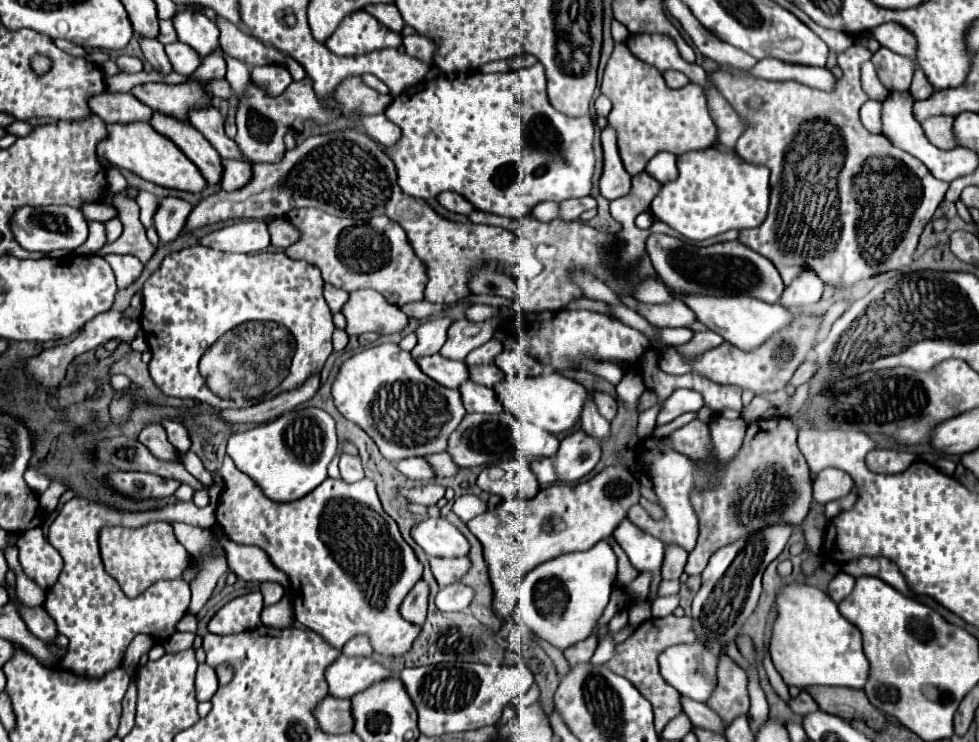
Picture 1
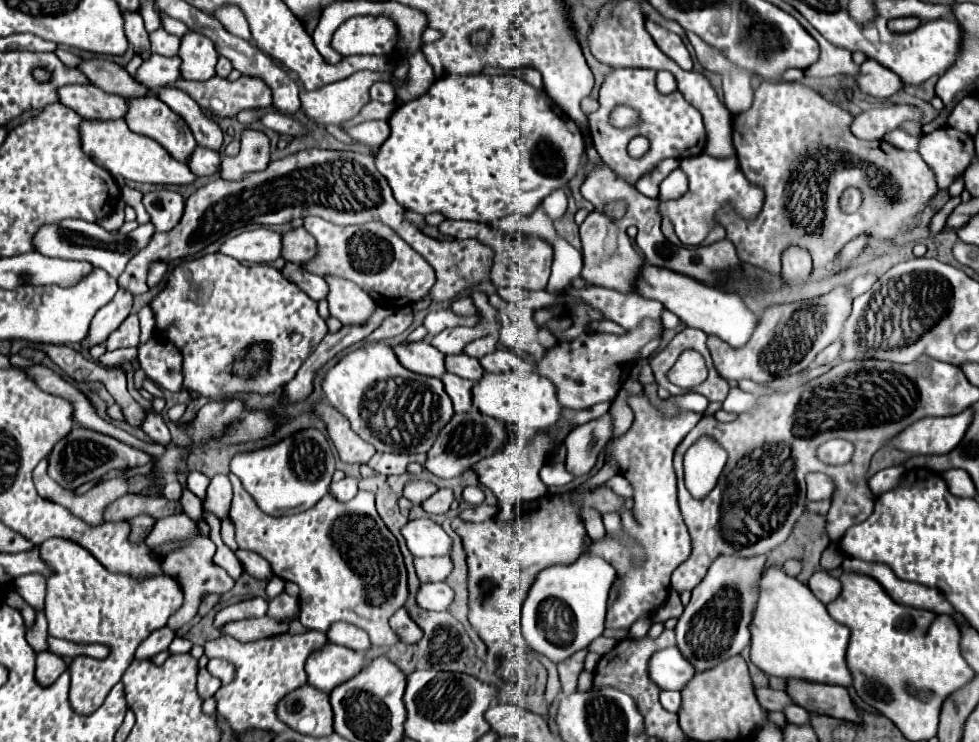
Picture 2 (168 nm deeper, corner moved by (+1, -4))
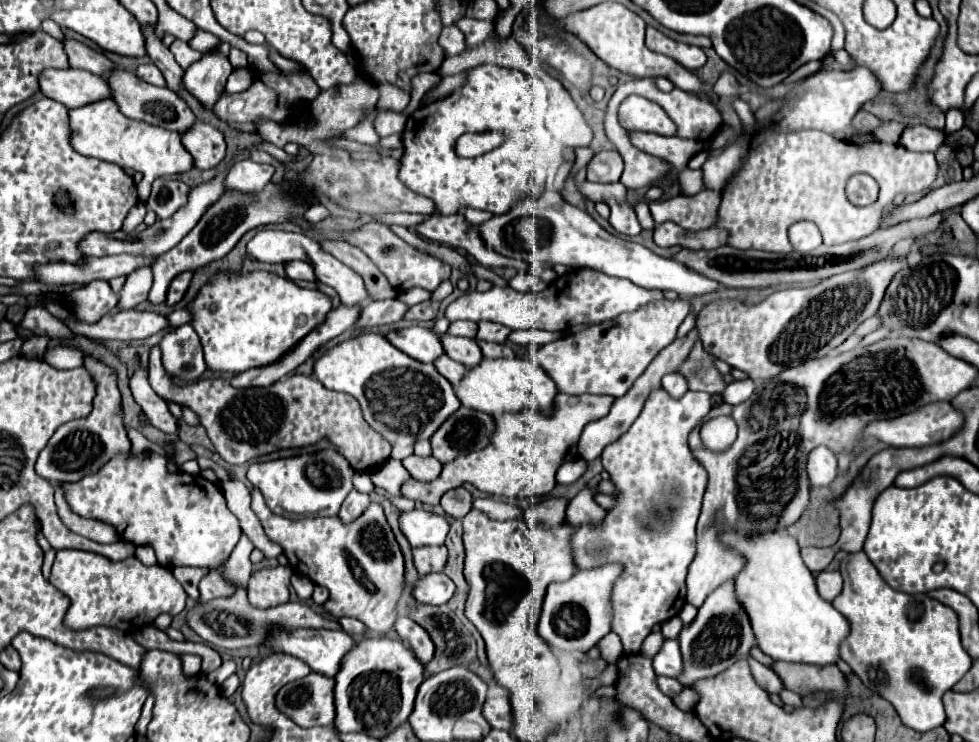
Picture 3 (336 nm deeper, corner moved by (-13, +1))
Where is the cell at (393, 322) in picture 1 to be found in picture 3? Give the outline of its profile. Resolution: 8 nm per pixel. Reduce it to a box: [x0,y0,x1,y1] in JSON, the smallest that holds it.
[248,230,368,306]

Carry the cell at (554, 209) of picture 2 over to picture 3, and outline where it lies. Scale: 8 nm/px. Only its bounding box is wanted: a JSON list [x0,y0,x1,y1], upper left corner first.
[570,147,594,178]

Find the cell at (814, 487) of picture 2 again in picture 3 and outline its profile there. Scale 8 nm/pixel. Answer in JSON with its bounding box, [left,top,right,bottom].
[806,446,836,486]

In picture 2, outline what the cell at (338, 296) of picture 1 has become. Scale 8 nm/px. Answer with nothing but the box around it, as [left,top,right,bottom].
[282,263,328,301]

